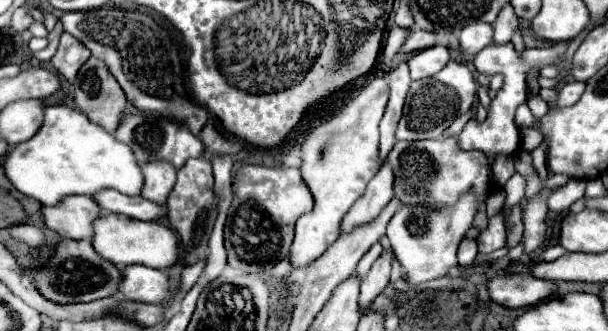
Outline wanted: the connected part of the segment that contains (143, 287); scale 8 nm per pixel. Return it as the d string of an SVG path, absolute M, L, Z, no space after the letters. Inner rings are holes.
M134 264L124 268L124 284L120 284L124 300L160 304L170 296L170 278L166 272Z

